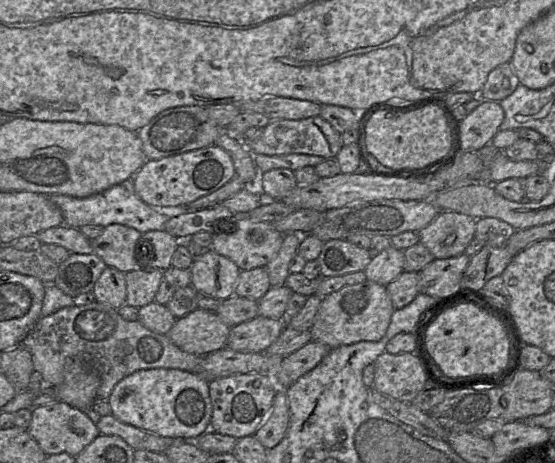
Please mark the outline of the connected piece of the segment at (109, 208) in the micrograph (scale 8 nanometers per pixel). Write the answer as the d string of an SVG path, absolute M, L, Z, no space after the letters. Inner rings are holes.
M131 184L113 185L102 192L85 198L61 194L47 196L61 210L63 223L77 229L84 225L100 225L105 227L110 224L122 224L145 233L153 230L164 230L165 223L168 220L167 215L142 201L132 190Z

